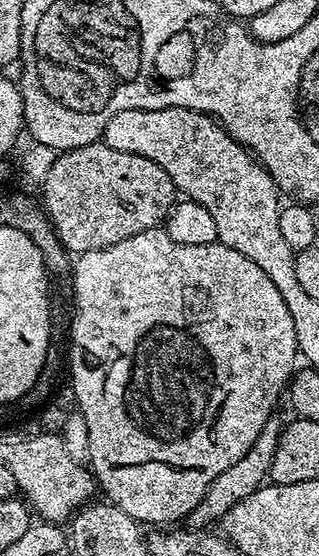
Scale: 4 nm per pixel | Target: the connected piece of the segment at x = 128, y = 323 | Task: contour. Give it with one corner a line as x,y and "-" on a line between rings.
158,226
151,230
143,230
143,234
123,238
123,242
115,242
115,246
80,253
76,260
77,265
73,268
73,300
77,303
77,312
75,308
71,316
71,343
67,348
67,372
73,375
73,396
77,399
76,407
83,414
83,418
87,418
87,434
91,438
91,471
100,491
102,488
109,495
106,496
108,503
117,505
119,510
125,511
133,520
142,525
169,526
174,523
172,520
179,520
175,522
184,521
189,513
195,510
195,506
199,506
199,502
207,494
207,490
215,482
215,478
219,478
219,474
223,474
223,470
231,470
231,466
235,466
235,462
239,462
239,458
243,458
243,454
247,454
247,450
251,450
255,438
259,438
259,434
265,428
265,423
274,415
273,407
276,406
277,399
280,396
282,399
283,393
288,389
289,382
293,379
293,373
299,364
295,322
291,322
291,314
283,303
279,290
271,283
271,278
267,278
267,274
263,274
263,270
259,270
259,266
255,266
255,262
251,262
251,258
243,258
243,254
239,254
239,250
231,250
231,246
220,242
204,244
203,246
187,246
183,242
175,242
170,238
164,227

